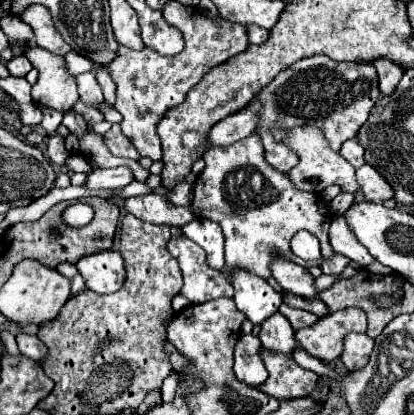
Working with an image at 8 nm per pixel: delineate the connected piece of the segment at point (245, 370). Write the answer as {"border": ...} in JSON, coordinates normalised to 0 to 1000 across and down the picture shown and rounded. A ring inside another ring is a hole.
{"border":[[[587,807],[568,831],[568,904],[577,918],[626,933],[645,913],[640,875],[630,875],[630,822],[616,807]]]}

